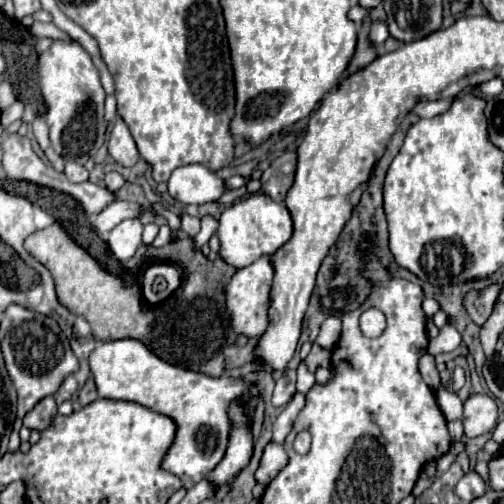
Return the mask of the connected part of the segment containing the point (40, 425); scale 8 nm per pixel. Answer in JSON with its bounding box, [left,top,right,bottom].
[24,396,58,432]

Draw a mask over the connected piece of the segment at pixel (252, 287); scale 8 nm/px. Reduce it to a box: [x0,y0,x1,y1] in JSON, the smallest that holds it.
[226,256,274,338]

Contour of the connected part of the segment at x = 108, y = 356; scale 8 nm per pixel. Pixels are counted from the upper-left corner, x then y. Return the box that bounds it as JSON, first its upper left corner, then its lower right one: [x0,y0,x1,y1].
[90,338,248,488]

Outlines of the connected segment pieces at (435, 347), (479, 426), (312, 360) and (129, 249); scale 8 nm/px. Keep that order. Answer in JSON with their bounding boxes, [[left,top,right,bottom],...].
[[428,324,462,354],[464,394,498,438],[304,342,332,372],[108,218,144,262]]

